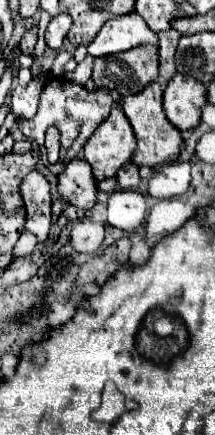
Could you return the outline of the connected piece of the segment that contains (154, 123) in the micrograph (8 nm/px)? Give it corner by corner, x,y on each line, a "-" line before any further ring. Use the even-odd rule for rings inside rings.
158,82
148,84
140,94
134,96
124,96
122,98
122,110
128,116
136,140
138,140
138,148
132,156
132,162
138,166
162,166
162,164
172,164
178,160
180,154
180,146
182,146
182,132
178,128
174,128
174,124
170,124
170,120
166,120
166,112
162,112
162,86

